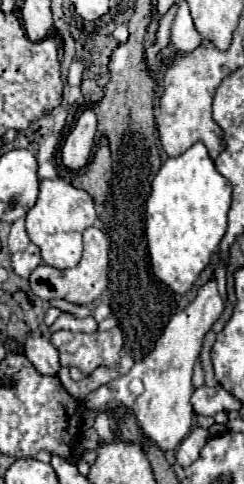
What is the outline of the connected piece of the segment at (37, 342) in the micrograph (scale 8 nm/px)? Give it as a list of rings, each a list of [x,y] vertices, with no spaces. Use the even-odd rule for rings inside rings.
[[[31,332],[29,340],[25,344],[25,356],[31,360],[31,364],[37,368],[43,376],[59,376],[61,364],[59,364],[59,352],[51,346],[49,338],[45,338],[41,332]]]

